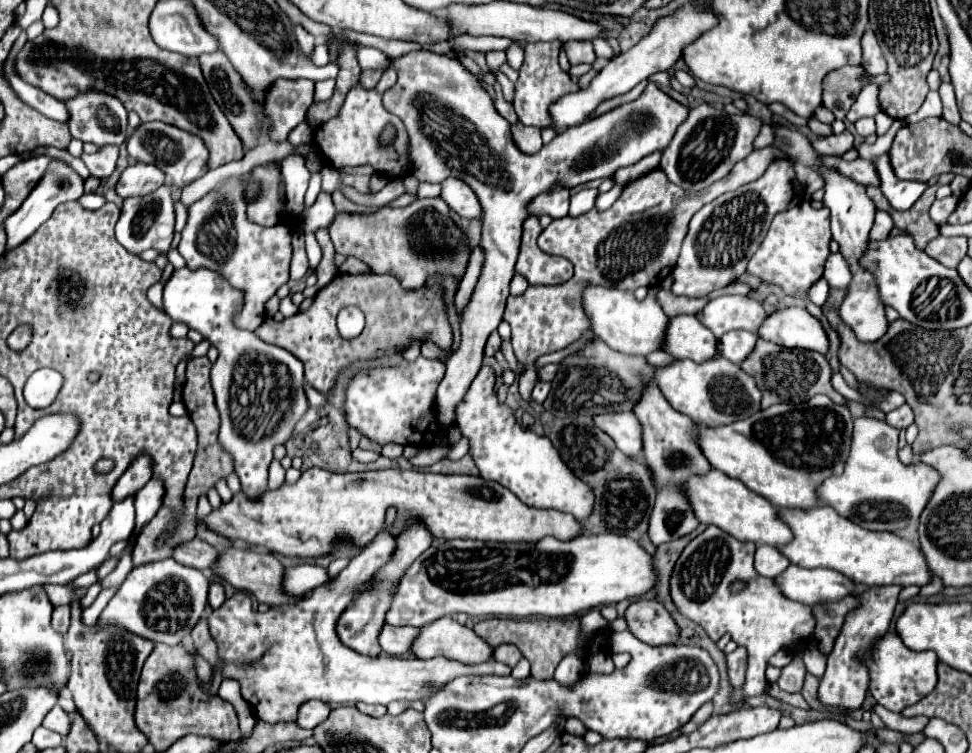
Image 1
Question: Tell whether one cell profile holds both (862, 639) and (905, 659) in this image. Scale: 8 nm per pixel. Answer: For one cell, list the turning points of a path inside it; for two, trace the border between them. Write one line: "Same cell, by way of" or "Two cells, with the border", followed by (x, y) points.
Two cells, with the border (868, 690), (869, 670), (867, 670), (867, 667), (856, 655), (860, 651), (870, 649), (875, 640), (888, 631)

